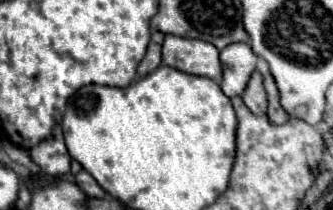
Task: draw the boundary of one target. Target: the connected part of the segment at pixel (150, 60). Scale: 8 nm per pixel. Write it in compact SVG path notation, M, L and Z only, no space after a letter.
M153 31L151 33L151 43L149 43L147 55L143 57L143 61L137 67L137 75L139 77L145 77L145 75L153 73L161 65L161 41L163 41L163 37L165 35L159 33L159 31Z

